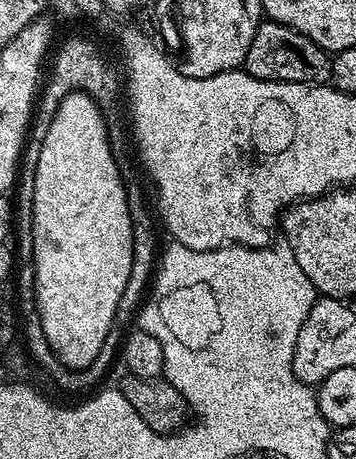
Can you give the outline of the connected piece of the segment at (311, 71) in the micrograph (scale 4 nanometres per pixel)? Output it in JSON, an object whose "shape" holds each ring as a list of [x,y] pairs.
{"shape":[[[263,21],[255,29],[255,37],[251,41],[251,49],[247,49],[243,70],[251,77],[263,81],[325,85],[333,77],[333,60],[330,52],[315,45],[315,41],[303,37],[303,33],[282,23]]]}

